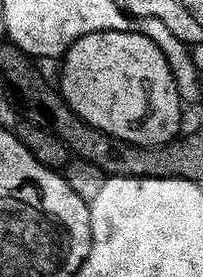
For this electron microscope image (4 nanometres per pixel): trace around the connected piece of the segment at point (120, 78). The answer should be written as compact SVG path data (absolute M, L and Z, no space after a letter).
M99 31L77 38L65 50L60 62L59 92L65 102L87 123L97 121L94 126L96 129L105 125L102 131L106 133L113 129L112 137L121 133L117 140L130 141L136 145L162 145L164 142L161 137L167 137L171 141L173 138L169 133L174 137L178 136L173 125L179 129L183 125L183 102L179 95L173 97L177 88L175 83L169 85L170 77L171 71L163 51L147 35L131 31Z

